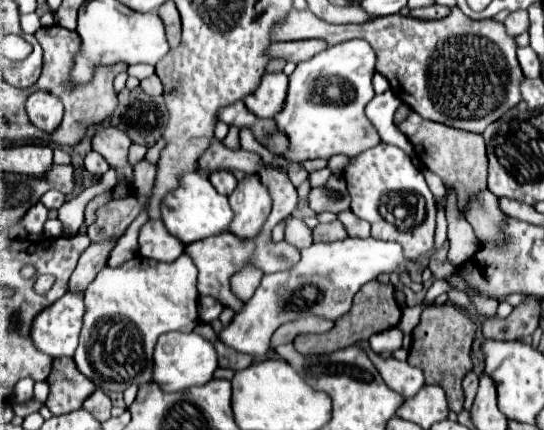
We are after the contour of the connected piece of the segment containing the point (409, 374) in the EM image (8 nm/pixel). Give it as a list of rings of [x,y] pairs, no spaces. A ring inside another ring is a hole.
[[[361,340],[357,343],[373,361],[373,365],[379,371],[379,375],[383,377],[385,385],[391,387],[393,391],[397,391],[399,395],[403,395],[405,399],[413,397],[425,385],[423,371],[419,371],[417,367],[411,367],[407,361],[397,361],[395,357],[381,357],[381,355],[373,353],[368,340]]]

